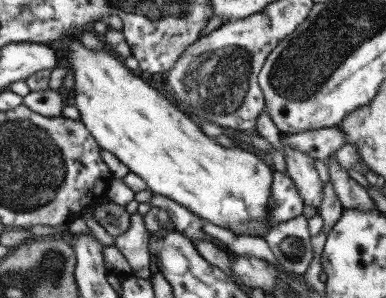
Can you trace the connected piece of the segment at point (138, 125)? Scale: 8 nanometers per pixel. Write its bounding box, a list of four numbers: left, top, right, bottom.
[66,38,275,238]

